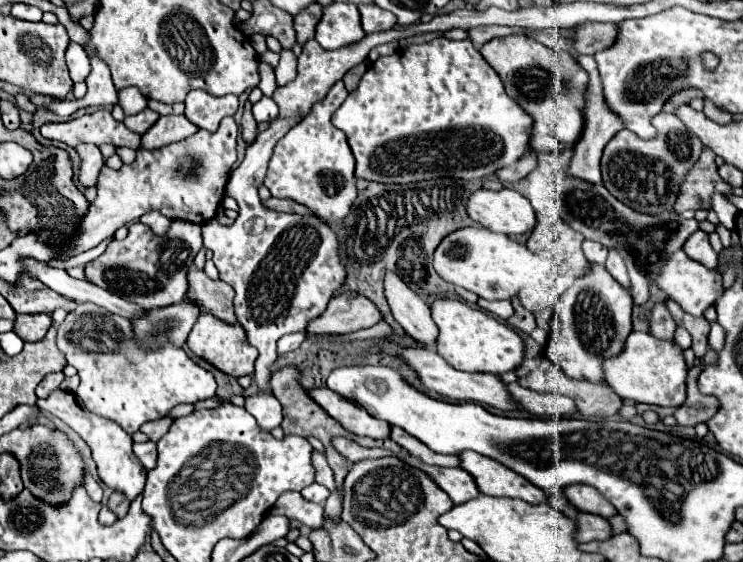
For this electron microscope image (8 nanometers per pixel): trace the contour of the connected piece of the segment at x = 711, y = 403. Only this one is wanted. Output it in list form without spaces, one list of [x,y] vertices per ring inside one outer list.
[[[695,365],[693,369],[689,369],[689,375],[687,375],[687,399],[685,403],[673,413],[677,423],[679,425],[685,425],[685,427],[695,427],[699,423],[707,423],[707,419],[717,413],[717,399],[715,397],[707,397],[707,395],[701,395],[699,389],[697,389],[697,377],[701,373],[701,367]]]

